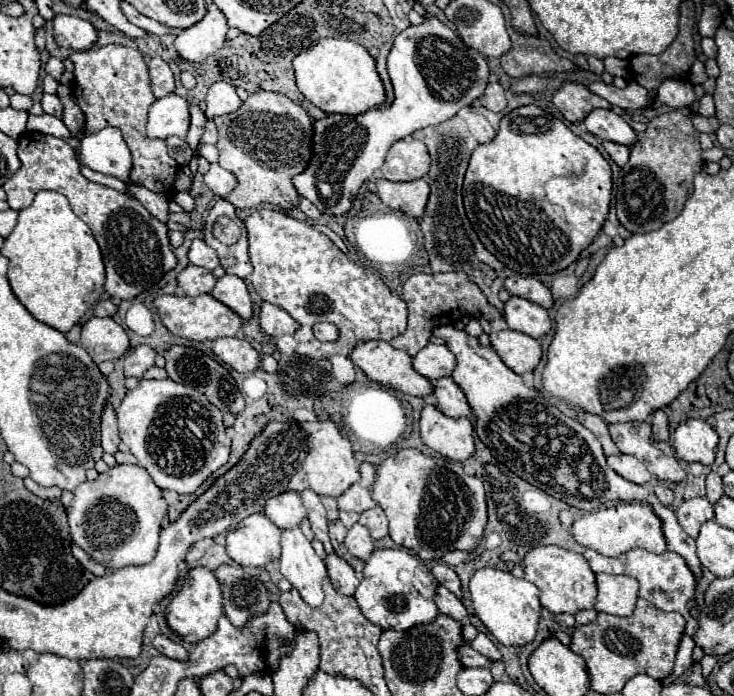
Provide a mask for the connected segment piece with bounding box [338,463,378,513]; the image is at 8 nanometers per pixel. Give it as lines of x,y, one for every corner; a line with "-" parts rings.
362,465
360,467
360,475
362,479
358,483
354,483
350,489
346,489
340,497
338,497
338,509
342,511
356,511
362,513
366,509
376,507
378,503
372,499
372,483
376,477
376,467
374,465

